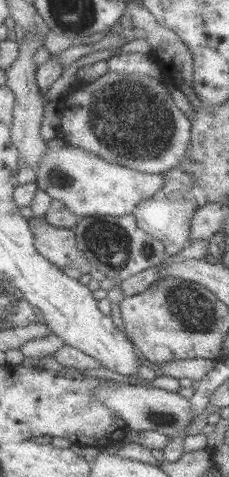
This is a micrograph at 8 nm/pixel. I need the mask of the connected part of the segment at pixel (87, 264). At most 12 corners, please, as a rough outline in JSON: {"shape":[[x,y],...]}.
{"shape":[[46,216],[30,223],[36,248],[57,267],[99,275],[79,249],[74,229],[54,227]]}

